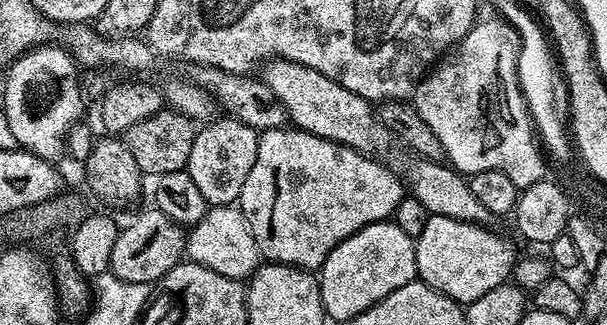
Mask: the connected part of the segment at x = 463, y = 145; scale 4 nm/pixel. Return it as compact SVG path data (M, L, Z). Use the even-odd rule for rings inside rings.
M496 16L489 22L477 21L472 31L416 87L414 105L422 120L430 124L434 136L442 140L447 161L461 174L467 176L474 172L486 172L486 168L498 168L506 172L516 186L523 188L545 181L546 158L538 145L533 120L519 88L516 67L520 46L520 38L510 23Z

